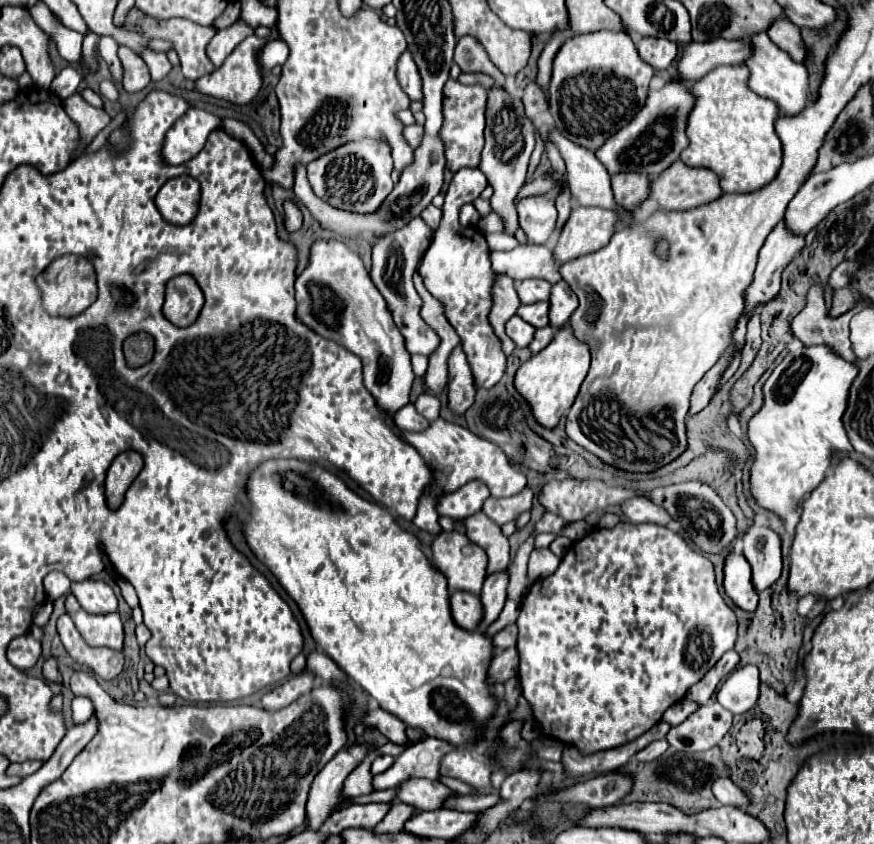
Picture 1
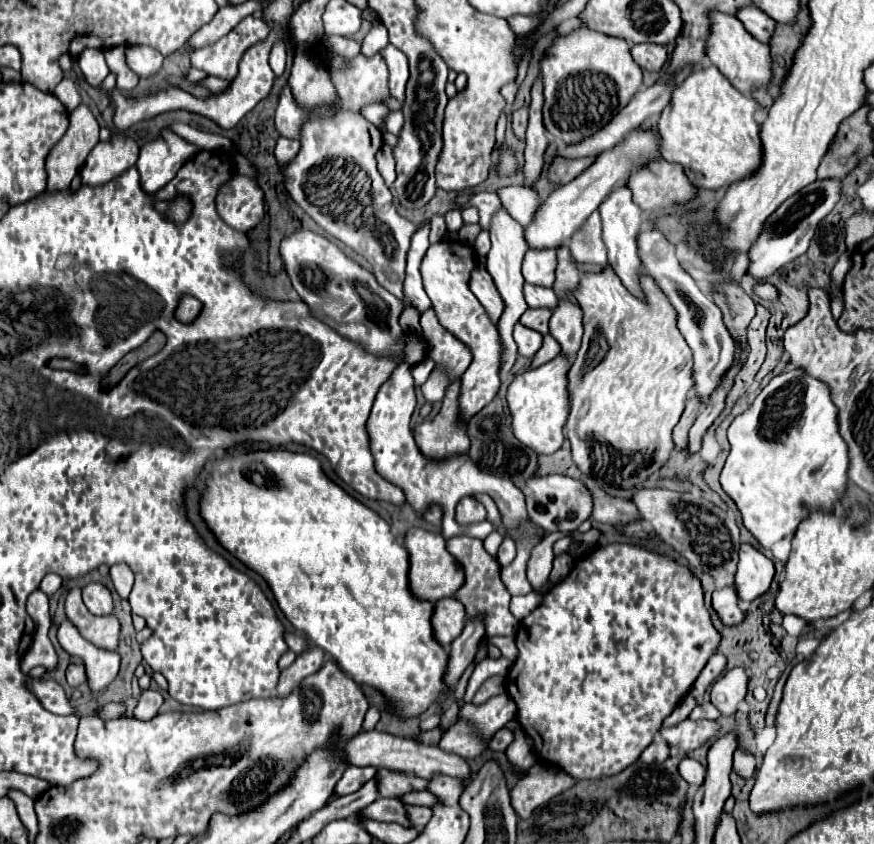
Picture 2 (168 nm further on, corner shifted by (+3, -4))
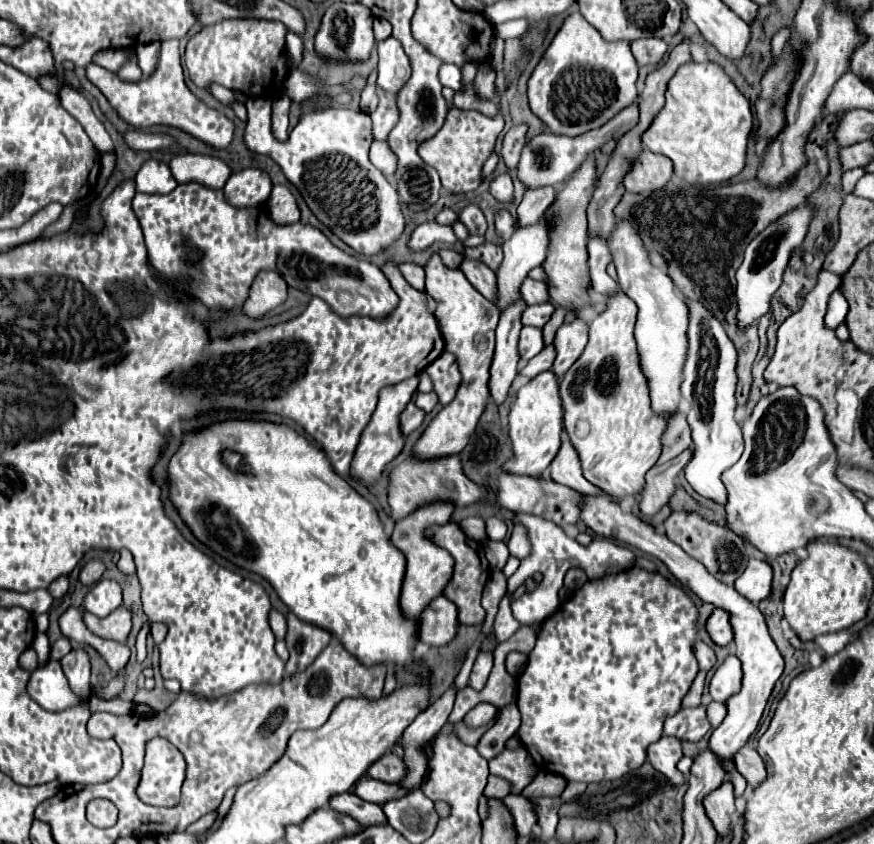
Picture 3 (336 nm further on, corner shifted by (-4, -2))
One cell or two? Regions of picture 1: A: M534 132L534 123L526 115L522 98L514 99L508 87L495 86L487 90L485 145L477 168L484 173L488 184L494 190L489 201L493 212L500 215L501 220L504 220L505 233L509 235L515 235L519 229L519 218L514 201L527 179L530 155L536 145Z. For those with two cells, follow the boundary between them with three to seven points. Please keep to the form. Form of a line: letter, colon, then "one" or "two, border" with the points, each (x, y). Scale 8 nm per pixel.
A: one

